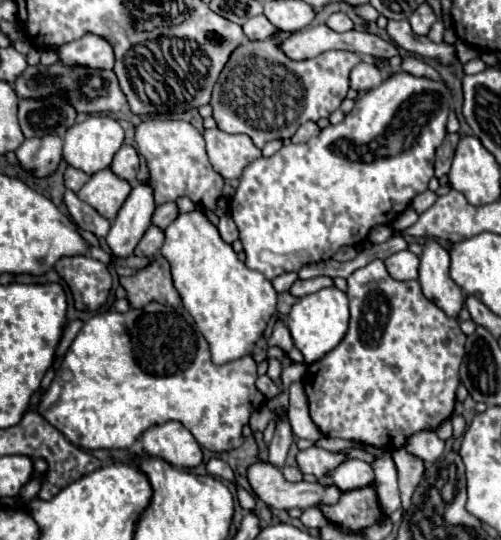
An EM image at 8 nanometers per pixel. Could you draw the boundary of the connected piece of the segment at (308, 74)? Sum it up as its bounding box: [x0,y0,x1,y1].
[210,34,362,148]

